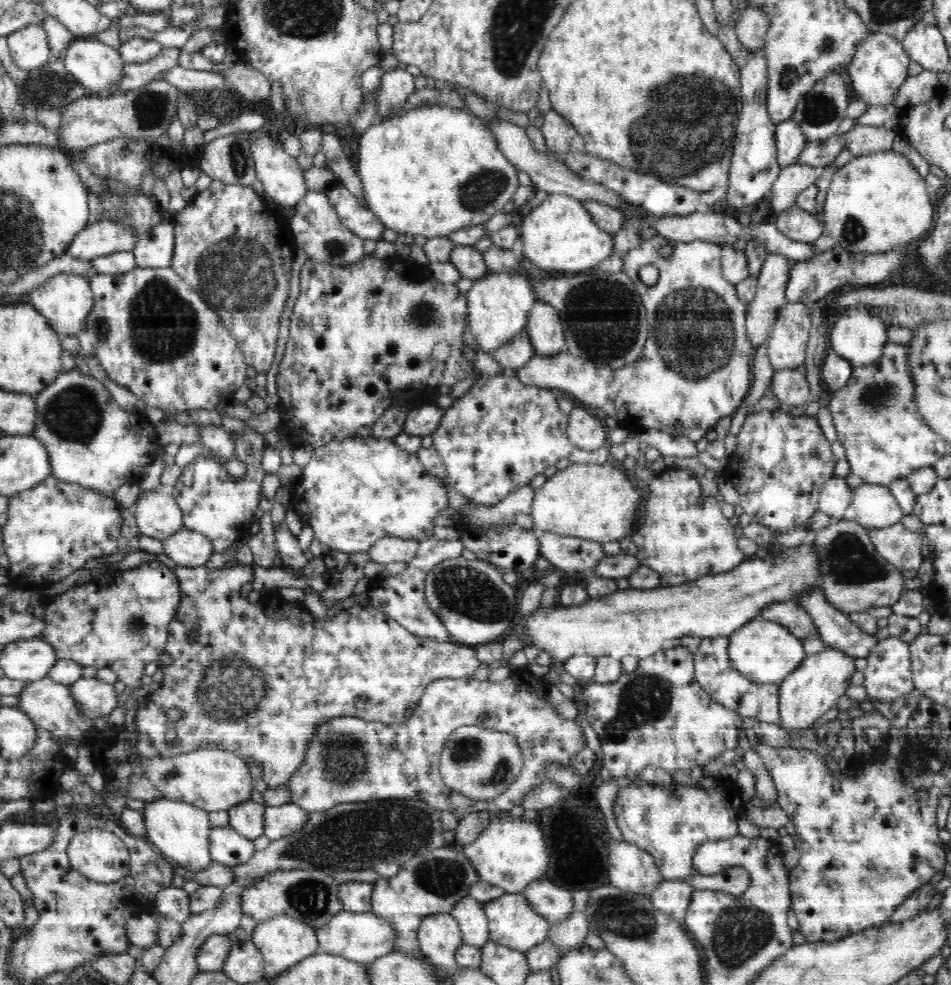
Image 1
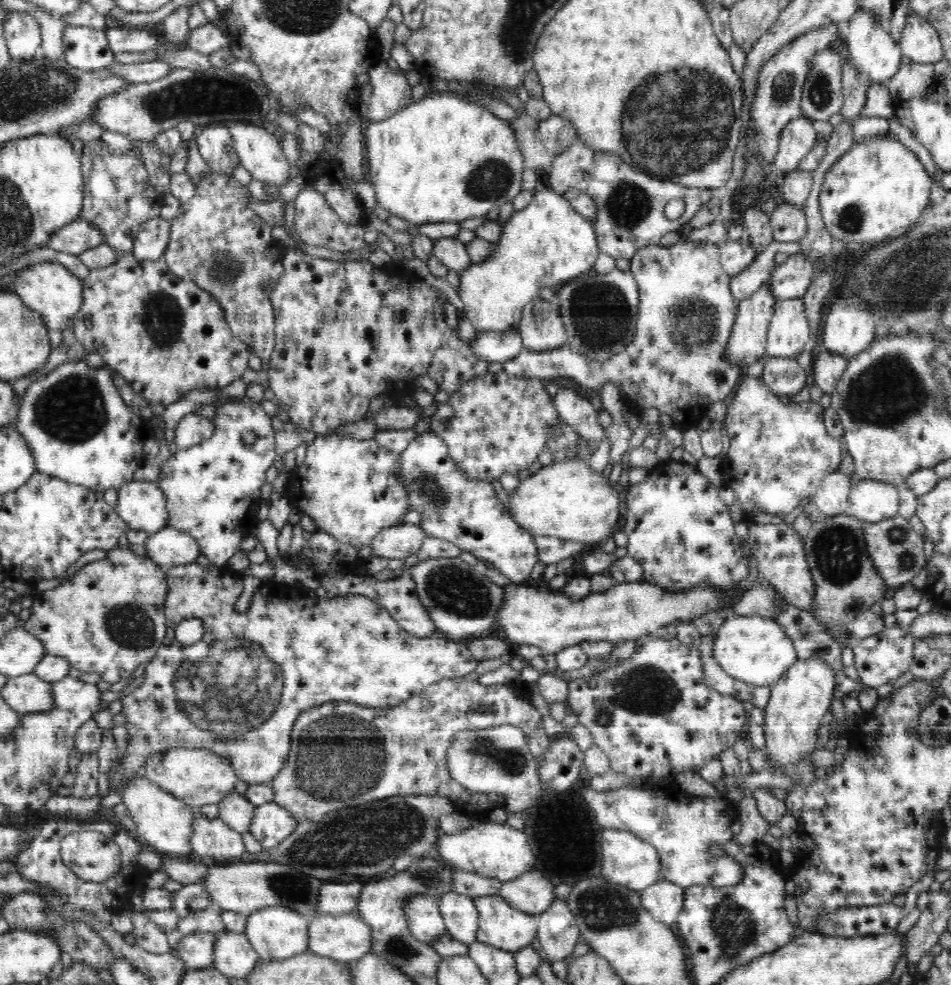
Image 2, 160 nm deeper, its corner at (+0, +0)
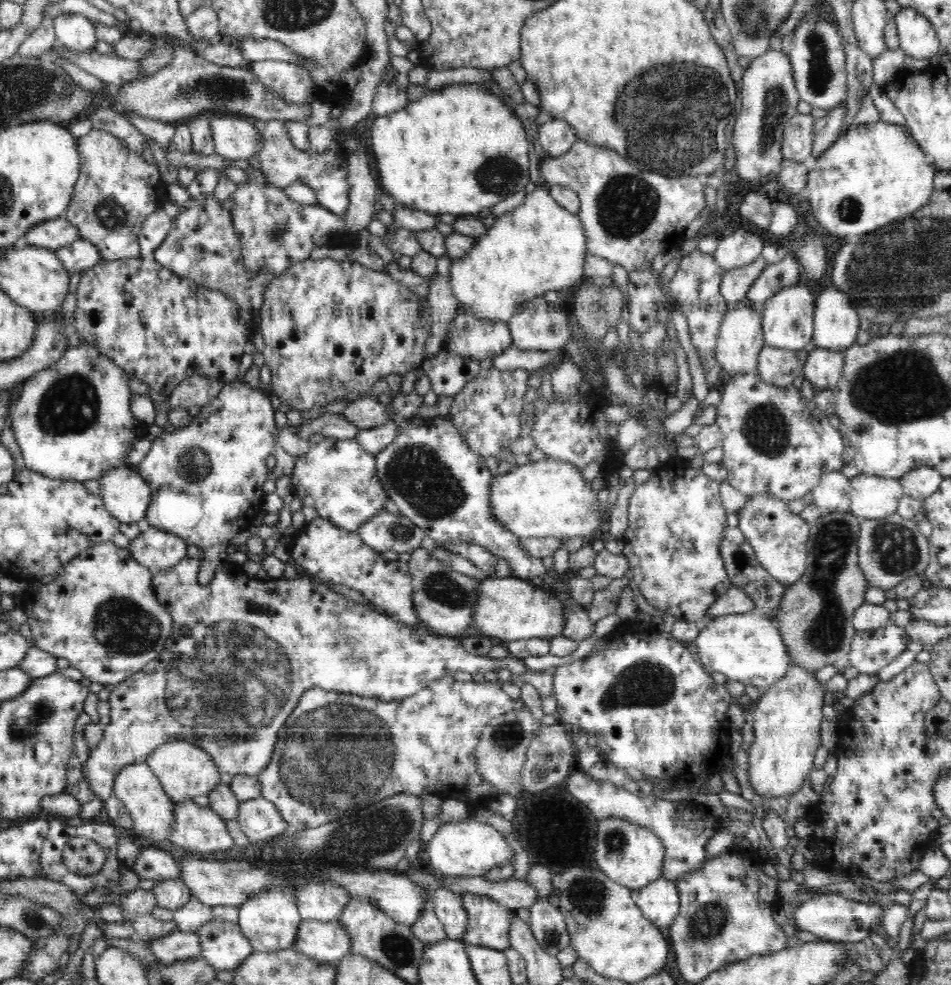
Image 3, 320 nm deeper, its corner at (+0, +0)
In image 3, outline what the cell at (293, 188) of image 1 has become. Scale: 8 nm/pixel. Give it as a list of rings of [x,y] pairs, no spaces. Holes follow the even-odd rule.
[[[207,115],[214,153],[227,160],[249,159],[262,150],[262,137],[252,119],[236,115]]]

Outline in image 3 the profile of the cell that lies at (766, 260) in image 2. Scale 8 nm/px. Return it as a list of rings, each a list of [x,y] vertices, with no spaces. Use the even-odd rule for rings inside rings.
[[[760,256],[750,264],[726,271],[720,284],[720,294],[730,305],[738,304],[745,298],[754,280],[761,274],[761,270],[766,268],[767,262]]]

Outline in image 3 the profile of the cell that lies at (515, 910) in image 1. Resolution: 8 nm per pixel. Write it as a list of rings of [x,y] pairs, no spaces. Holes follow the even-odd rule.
[[[464,893],[462,895],[462,906],[468,913],[466,930],[461,938],[463,943],[501,951],[510,947],[508,931],[511,928],[511,920],[516,916],[514,911],[502,906],[493,898],[474,893]]]

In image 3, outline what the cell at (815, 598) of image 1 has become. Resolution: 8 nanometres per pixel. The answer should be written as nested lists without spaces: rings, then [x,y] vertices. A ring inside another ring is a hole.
[[[758,494],[754,498],[748,497],[746,504],[744,504],[744,510],[740,510],[737,515],[739,517],[737,528],[753,547],[760,565],[784,586],[796,582],[807,567],[807,543],[811,525],[807,524],[800,515],[790,512],[789,501],[780,501],[778,498],[773,498],[772,494]]]

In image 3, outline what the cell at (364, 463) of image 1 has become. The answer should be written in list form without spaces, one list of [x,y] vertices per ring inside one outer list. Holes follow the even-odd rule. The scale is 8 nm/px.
[[[325,437],[311,445],[306,454],[295,457],[289,478],[303,507],[314,508],[327,522],[352,533],[357,533],[360,524],[385,510],[385,500],[390,499],[376,474],[375,455],[364,450],[355,438],[340,440]]]

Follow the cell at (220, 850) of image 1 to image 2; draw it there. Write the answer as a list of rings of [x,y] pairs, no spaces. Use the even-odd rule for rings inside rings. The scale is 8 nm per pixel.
[[[196,812],[192,821],[190,846],[198,856],[226,860],[246,858],[247,849],[243,841],[243,834],[230,828],[222,819],[208,819]]]

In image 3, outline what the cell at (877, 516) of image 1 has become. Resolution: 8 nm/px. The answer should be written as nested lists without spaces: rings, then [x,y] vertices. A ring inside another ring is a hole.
[[[860,473],[850,483],[850,512],[860,521],[897,513],[899,502],[905,496],[904,488],[894,478]]]

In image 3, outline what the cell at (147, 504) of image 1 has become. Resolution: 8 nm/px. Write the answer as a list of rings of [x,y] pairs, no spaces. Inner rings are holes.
[[[114,467],[101,476],[99,496],[108,513],[127,524],[146,518],[148,506],[152,504],[152,488],[135,468]]]

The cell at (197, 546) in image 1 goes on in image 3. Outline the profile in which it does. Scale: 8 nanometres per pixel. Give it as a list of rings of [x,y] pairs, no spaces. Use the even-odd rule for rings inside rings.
[[[150,527],[136,535],[128,550],[136,562],[154,574],[187,558],[187,548],[184,539],[177,534]]]

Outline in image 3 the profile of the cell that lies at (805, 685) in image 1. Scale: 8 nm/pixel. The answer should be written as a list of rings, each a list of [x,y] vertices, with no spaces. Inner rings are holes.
[[[792,662],[792,668],[786,672],[778,682],[769,686],[757,703],[751,704],[754,717],[753,729],[754,740],[748,750],[748,782],[752,790],[766,799],[772,797],[792,796],[801,789],[809,778],[810,771],[814,768],[813,763],[816,750],[820,746],[820,723],[822,722],[822,706],[824,706],[824,684],[814,677],[816,671],[804,670]]]

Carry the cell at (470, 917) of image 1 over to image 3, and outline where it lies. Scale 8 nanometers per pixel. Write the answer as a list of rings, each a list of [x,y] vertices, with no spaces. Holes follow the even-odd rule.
[[[438,888],[430,892],[429,900],[444,925],[447,938],[460,941],[468,922],[468,913],[462,906],[462,895]]]

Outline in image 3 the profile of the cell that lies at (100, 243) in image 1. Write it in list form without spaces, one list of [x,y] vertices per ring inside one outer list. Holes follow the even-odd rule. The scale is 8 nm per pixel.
[[[58,217],[32,226],[27,233],[23,234],[23,237],[16,239],[15,246],[20,248],[28,245],[54,251],[78,239],[82,239],[78,229],[65,217]]]

